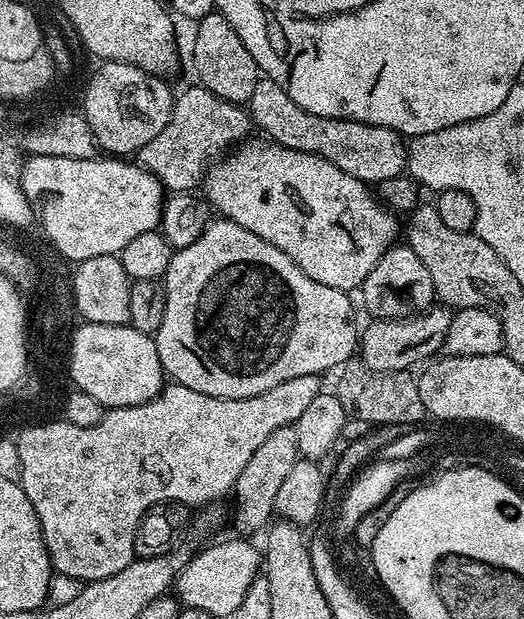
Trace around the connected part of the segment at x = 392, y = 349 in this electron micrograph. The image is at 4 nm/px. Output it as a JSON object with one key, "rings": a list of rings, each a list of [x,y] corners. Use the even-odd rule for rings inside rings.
{"rings":[[[435,304],[429,310],[415,314],[413,318],[383,318],[371,321],[371,326],[360,334],[361,365],[373,370],[375,374],[393,370],[409,371],[414,368],[410,366],[417,362],[425,363],[442,350],[453,320],[454,314],[445,305]]]}

